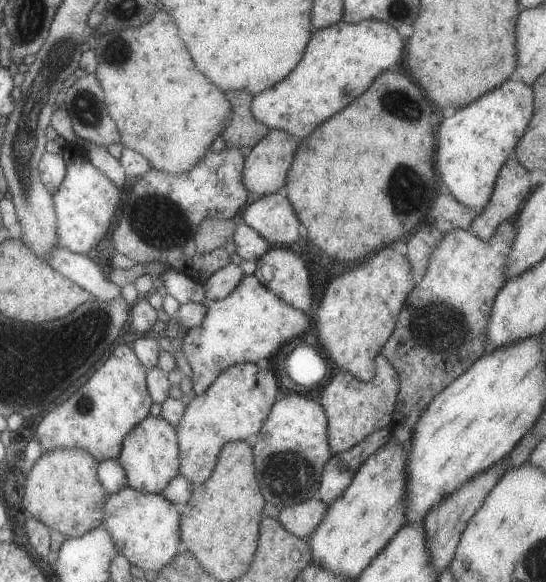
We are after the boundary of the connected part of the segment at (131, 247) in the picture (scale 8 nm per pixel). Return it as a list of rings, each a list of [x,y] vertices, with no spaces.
[[[227,146],[219,153],[210,150],[189,172],[172,175],[153,168],[145,176],[137,178],[137,183],[127,196],[127,201],[121,210],[121,218],[119,218],[117,228],[113,232],[112,251],[124,254],[135,263],[162,262],[165,267],[171,267],[185,273],[201,284],[207,283],[212,274],[231,263],[231,257],[224,247],[212,250],[207,254],[199,254],[194,236],[203,219],[207,217],[217,219],[237,219],[239,217],[239,210],[249,200],[248,188],[242,179],[245,159],[245,150]]]

